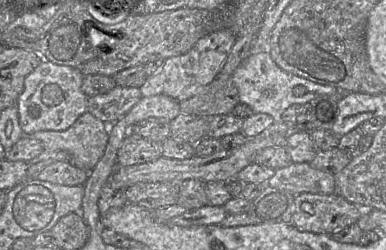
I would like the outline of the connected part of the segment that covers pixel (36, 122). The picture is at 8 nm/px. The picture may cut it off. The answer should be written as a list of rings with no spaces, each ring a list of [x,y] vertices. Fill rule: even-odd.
[[[43,61],[24,81],[16,108],[23,136],[37,131],[66,130],[87,112],[88,96],[82,91],[84,75],[76,68]]]

